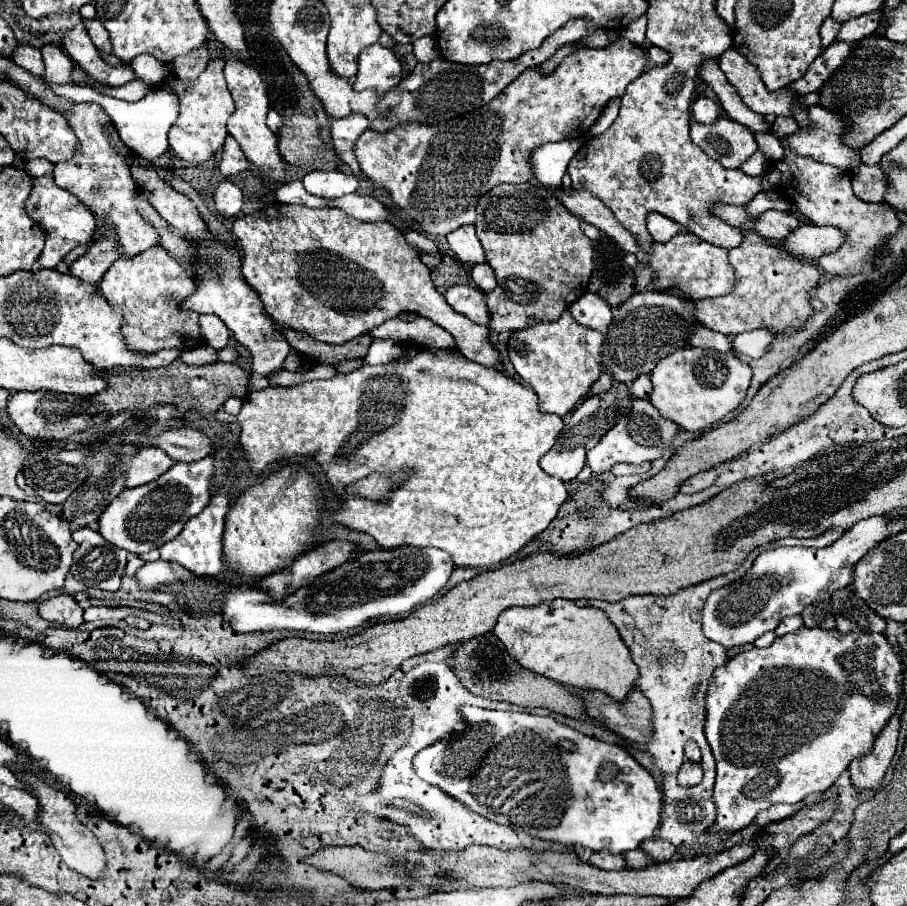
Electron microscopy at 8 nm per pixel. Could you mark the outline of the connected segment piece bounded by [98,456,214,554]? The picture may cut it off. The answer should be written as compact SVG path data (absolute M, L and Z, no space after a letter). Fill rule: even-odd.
M206 456L198 462L176 462L166 474L156 478L150 484L122 490L118 498L104 510L100 516L100 534L112 542L134 554L144 554L152 548L160 548L168 540L176 538L184 524L200 514L210 502L210 480L214 474L214 458Z

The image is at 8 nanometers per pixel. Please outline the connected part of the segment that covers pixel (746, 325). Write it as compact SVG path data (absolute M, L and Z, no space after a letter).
M714 206L712 210L726 224L740 228L746 236L738 248L730 250L730 264L736 270L736 288L728 296L696 302L696 314L700 314L700 322L706 328L726 336L736 336L756 328L766 328L776 336L802 328L810 314L814 314L808 294L818 286L818 268L792 254L780 252L778 246L772 246L770 240L762 238L756 232L758 216L750 216L744 206Z

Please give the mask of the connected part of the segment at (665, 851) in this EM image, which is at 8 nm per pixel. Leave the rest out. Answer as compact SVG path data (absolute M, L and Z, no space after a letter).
M648 838L640 844L640 848L650 856L654 858L656 862L664 862L664 860L670 860L672 854L676 852L676 848L672 846L672 842L664 840L664 838Z

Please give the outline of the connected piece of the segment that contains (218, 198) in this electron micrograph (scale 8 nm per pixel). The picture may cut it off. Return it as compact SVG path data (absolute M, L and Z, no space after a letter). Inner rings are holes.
M222 180L218 188L214 190L212 198L214 198L218 214L224 218L234 218L242 212L244 196L242 196L242 190L232 180Z

